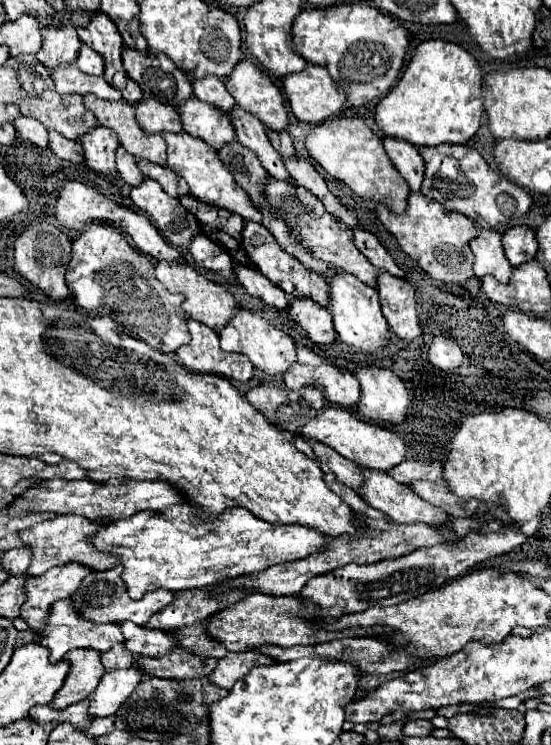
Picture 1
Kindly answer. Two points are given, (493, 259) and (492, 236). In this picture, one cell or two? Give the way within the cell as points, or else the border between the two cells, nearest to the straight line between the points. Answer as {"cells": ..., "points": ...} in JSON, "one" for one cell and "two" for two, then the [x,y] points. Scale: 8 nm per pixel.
{"cells":"one","points":[[489,249]]}

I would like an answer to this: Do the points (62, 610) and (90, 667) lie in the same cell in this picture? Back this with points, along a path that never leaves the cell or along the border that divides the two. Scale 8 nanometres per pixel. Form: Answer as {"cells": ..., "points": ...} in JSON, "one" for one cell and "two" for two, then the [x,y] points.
{"cells":"two","points":[[61,661],[61,659],[65,657],[67,653],[70,653],[70,650],[92,649],[97,650],[101,653]]}

